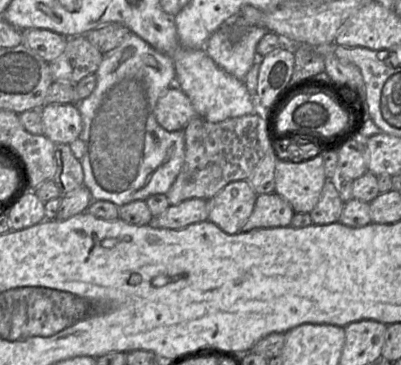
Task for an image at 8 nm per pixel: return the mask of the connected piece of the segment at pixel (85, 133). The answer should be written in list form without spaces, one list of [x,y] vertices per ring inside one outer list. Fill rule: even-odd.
[[[131,32],[117,48],[103,56],[95,75],[97,85],[94,91],[77,105],[83,123],[79,139],[85,144],[85,153],[80,160],[84,186],[93,200],[109,201],[119,208],[133,201],[146,201],[152,195],[166,195],[185,158],[184,132],[165,130],[154,115],[158,99],[175,83],[172,58]]]

